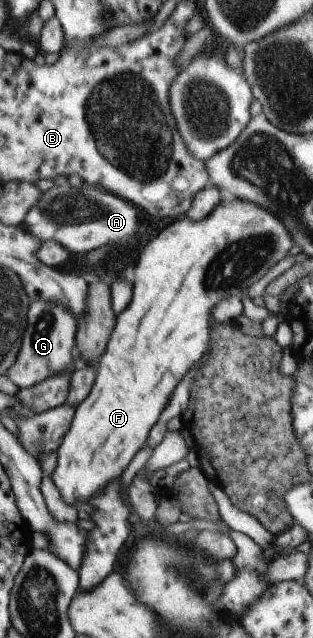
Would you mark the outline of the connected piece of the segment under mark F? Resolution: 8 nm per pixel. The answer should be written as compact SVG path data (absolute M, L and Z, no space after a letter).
M224 198L201 221L173 220L139 255L135 269L135 287L129 307L117 317L117 325L109 339L109 345L99 361L99 371L89 397L77 407L69 433L65 435L57 451L57 467L51 473L63 501L75 505L77 501L89 501L103 491L109 483L121 477L135 453L145 443L151 427L157 423L165 403L177 383L197 363L203 361L210 349L212 312L221 299L241 297L253 283L283 261L292 249L293 239L273 211L249 203L243 199Z

